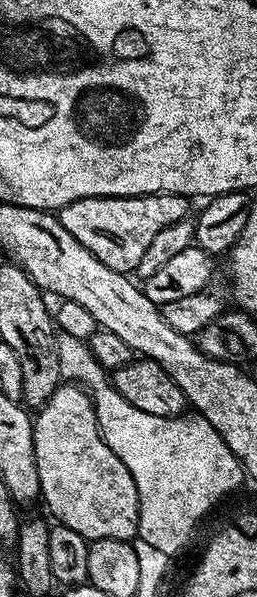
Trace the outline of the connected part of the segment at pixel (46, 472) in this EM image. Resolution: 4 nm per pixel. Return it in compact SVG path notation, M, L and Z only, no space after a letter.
M69 382L59 383L52 398L37 409L34 421L34 453L36 454L36 470L40 474L40 496L50 507L50 512L57 523L76 530L88 542L116 538L133 541L138 535L138 491L136 482L132 482L132 474L128 474L128 466L112 454L112 450L104 442L102 432L98 428L98 419L94 413L94 403L90 401L90 393L85 388Z

